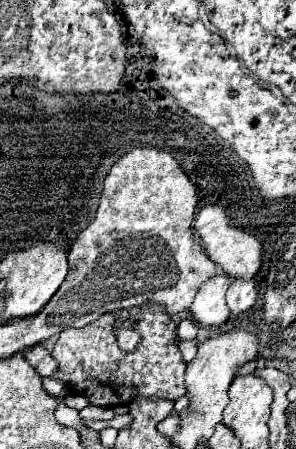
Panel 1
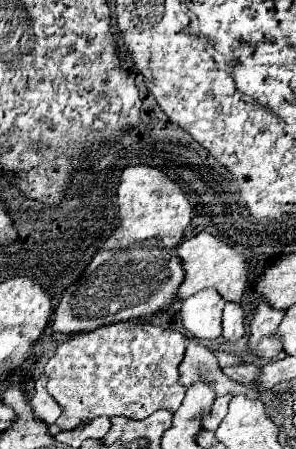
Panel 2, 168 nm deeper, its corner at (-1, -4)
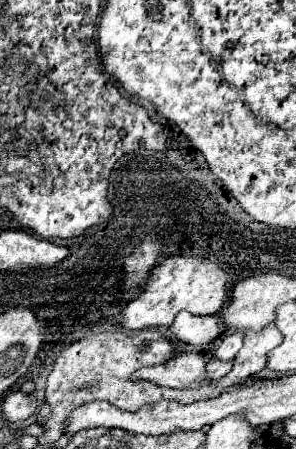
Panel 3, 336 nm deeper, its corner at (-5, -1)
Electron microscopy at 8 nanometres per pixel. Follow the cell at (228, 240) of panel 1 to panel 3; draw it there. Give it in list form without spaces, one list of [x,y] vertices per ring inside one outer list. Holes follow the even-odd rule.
[[[168,257],[162,265],[152,269],[142,293],[122,307],[118,325],[128,331],[142,331],[168,327],[180,311],[188,311],[192,315],[216,315],[228,303],[226,283],[226,273],[212,261],[198,257]]]

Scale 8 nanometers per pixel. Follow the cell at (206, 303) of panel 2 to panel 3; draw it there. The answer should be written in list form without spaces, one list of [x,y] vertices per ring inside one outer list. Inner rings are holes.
[[[186,311],[178,313],[174,323],[168,327],[168,339],[174,343],[188,345],[208,345],[220,335],[220,317],[218,315],[190,315]]]

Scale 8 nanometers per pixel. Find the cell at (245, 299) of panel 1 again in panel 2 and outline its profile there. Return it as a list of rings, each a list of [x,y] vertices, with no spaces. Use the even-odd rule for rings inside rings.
[[[226,302],[224,306],[224,322],[222,322],[222,336],[228,342],[236,342],[244,336],[244,306],[240,302]]]

